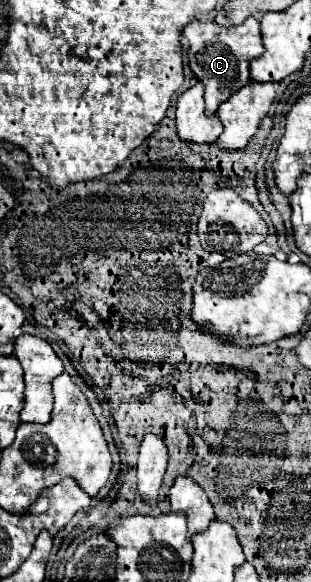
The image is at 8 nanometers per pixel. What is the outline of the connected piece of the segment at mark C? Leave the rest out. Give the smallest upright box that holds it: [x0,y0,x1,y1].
[183,16,265,114]

